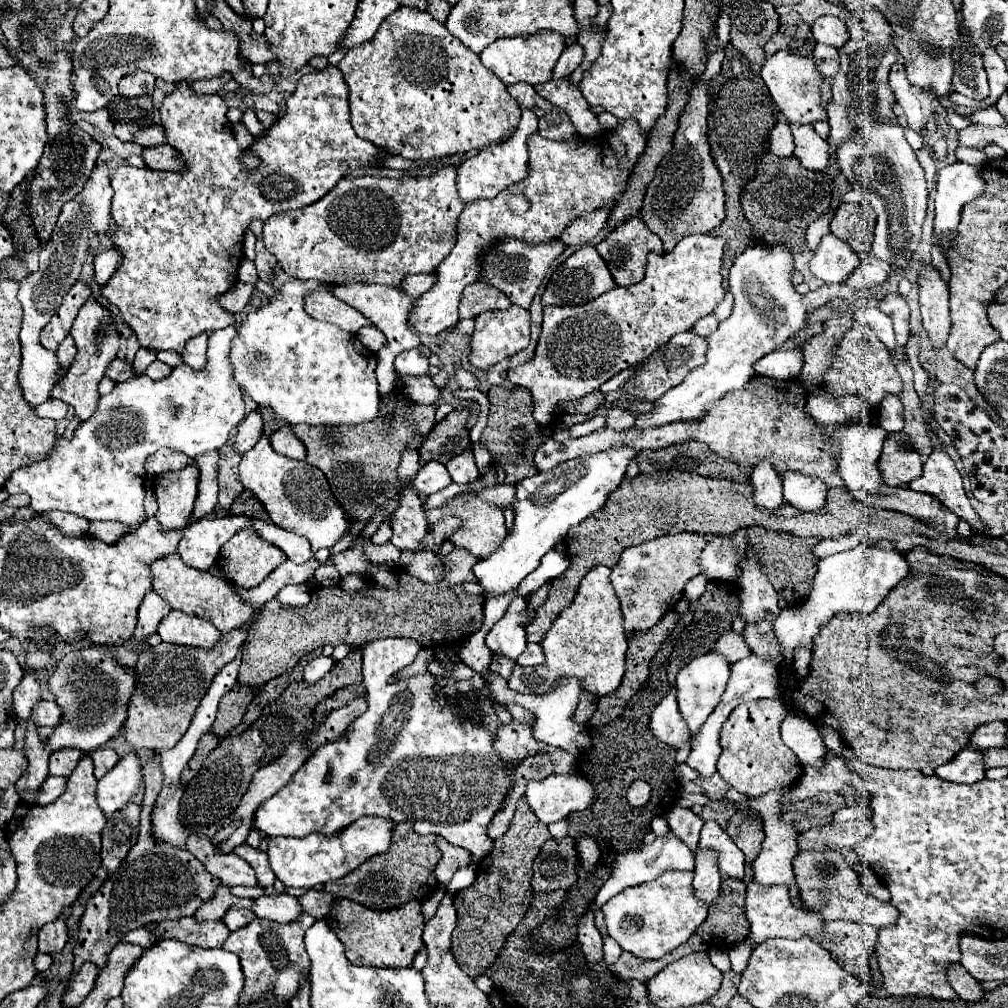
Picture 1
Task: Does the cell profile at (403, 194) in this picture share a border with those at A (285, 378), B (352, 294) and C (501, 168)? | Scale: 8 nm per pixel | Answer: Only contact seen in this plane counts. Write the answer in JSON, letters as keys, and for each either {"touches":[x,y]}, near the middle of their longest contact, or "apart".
{"A":{"touches":[310,280]},"B":{"touches":[367,282]},"C":{"touches":[456,189]}}

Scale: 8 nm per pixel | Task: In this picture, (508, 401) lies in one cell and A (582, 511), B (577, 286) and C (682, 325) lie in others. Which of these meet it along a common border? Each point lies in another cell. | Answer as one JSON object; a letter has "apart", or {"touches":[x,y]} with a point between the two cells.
{"A":{"touches":[526,477]},"B":"apart","C":{"touches":[532,404]}}

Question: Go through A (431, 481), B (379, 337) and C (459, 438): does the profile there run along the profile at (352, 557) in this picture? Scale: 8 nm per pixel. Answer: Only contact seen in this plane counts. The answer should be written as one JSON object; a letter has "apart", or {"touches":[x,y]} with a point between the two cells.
{"A":"apart","B":"apart","C":"apart"}

